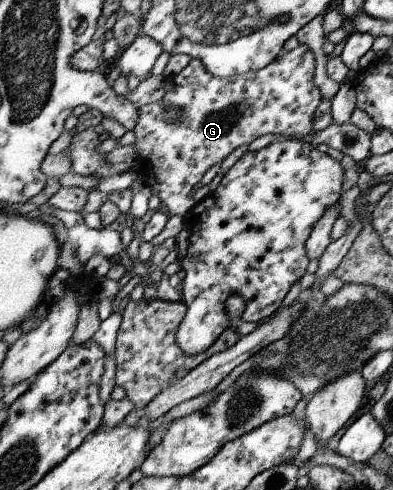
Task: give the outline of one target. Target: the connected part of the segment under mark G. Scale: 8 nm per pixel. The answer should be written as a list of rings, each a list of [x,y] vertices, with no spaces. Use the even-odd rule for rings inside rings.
[[[305,44],[298,45],[292,51],[282,51],[278,59],[259,71],[233,78],[215,77],[210,71],[206,71],[200,59],[189,59],[180,73],[164,79],[164,96],[160,102],[140,107],[138,123],[133,130],[136,136],[134,169],[140,180],[150,186],[153,193],[158,193],[164,210],[170,216],[184,218],[197,205],[194,198],[189,197],[194,185],[200,183],[205,173],[212,166],[222,163],[234,149],[244,144],[250,145],[265,134],[274,134],[277,140],[306,142],[306,137],[318,133],[312,129],[312,121],[323,99],[320,90],[314,85],[315,70],[315,57]],[[168,105],[180,109],[182,117],[176,121],[166,121],[164,107]]]

